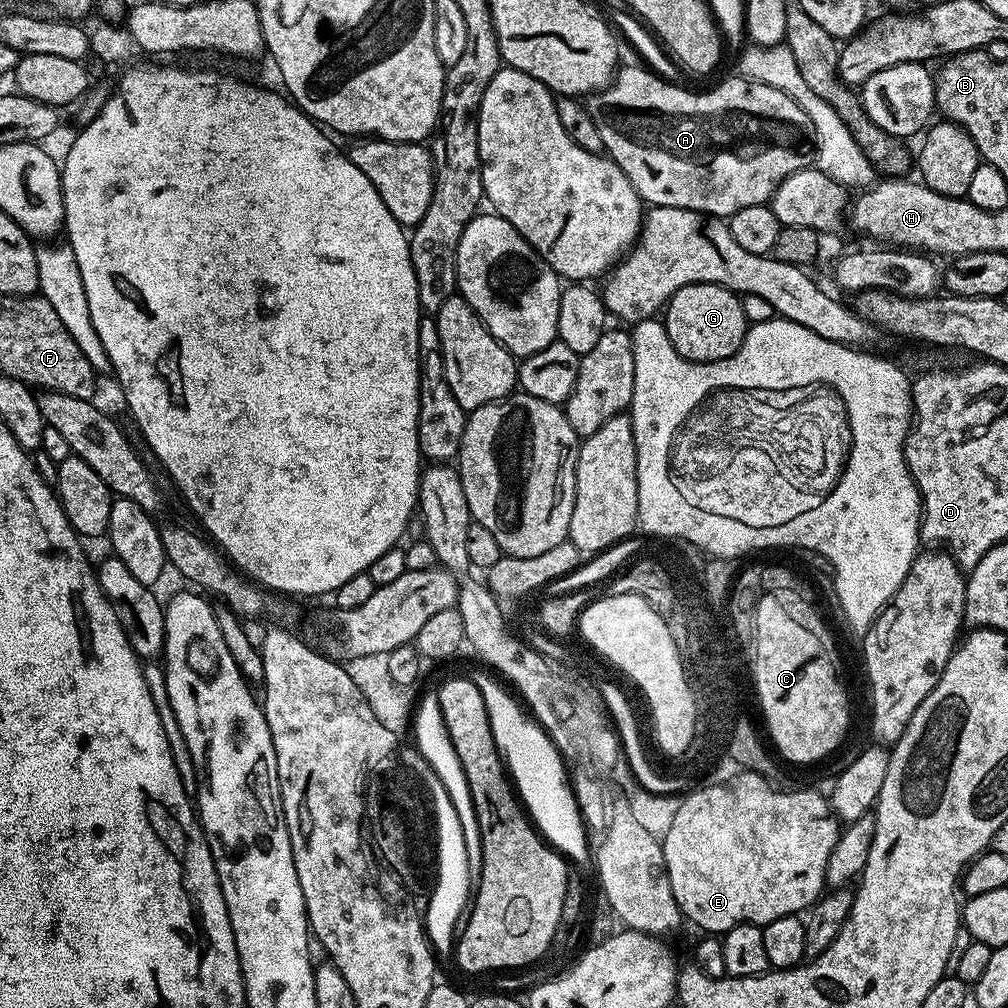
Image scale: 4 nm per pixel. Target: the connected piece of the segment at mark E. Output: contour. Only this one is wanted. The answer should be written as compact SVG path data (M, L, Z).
M745 770L725 784L709 783L708 788L702 789L701 792L692 792L688 797L685 795L681 799L677 814L674 815L673 822L670 823L670 828L662 835L666 870L683 919L685 921L693 920L698 927L705 928L703 930L705 933L723 934L739 924L763 926L774 922L774 918L803 913L805 910L811 909L812 905L820 899L825 891L826 864L830 862L830 852L839 842L842 831L841 821L832 811L829 797L825 793L823 796L820 792L779 792L778 789L771 788L771 786L773 785L758 773Z

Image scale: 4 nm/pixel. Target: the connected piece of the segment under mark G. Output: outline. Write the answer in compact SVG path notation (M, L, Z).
M717 284L682 286L682 290L668 299L662 323L666 334L670 334L674 350L678 350L682 358L696 360L700 364L730 358L730 354L742 346L744 335L750 327L744 317L743 299L729 288Z

